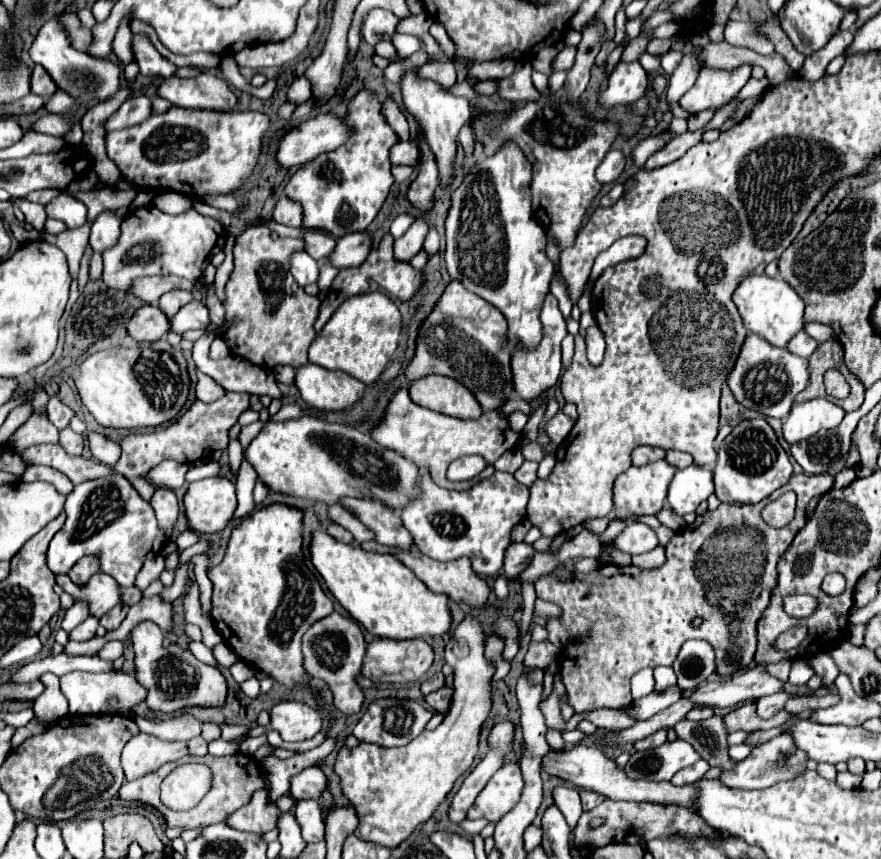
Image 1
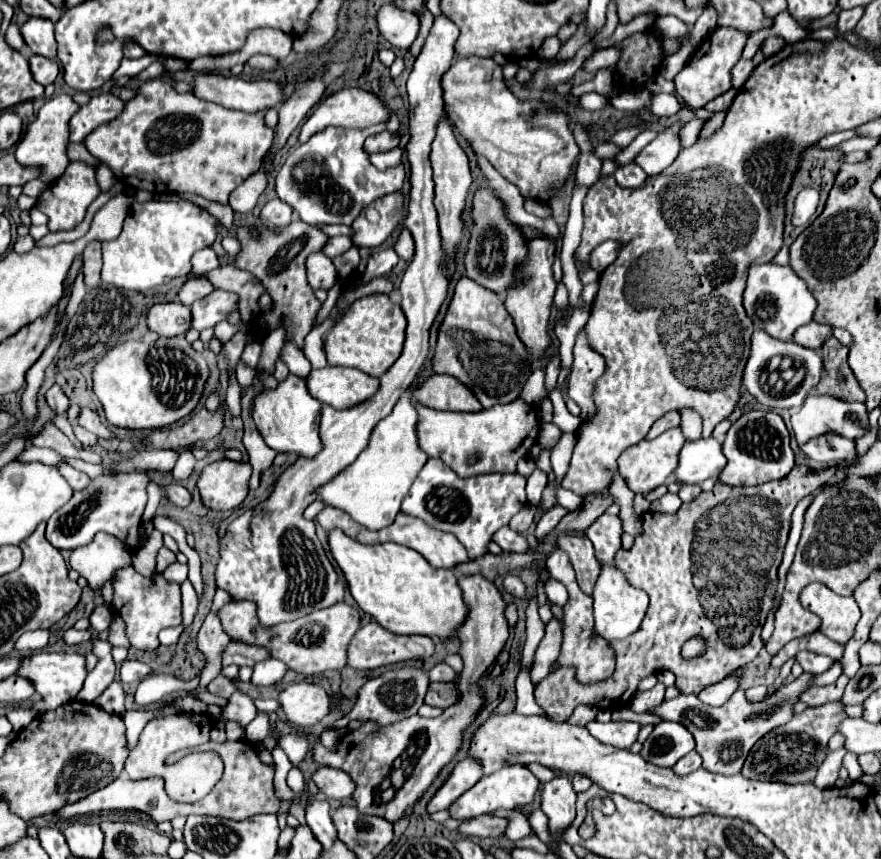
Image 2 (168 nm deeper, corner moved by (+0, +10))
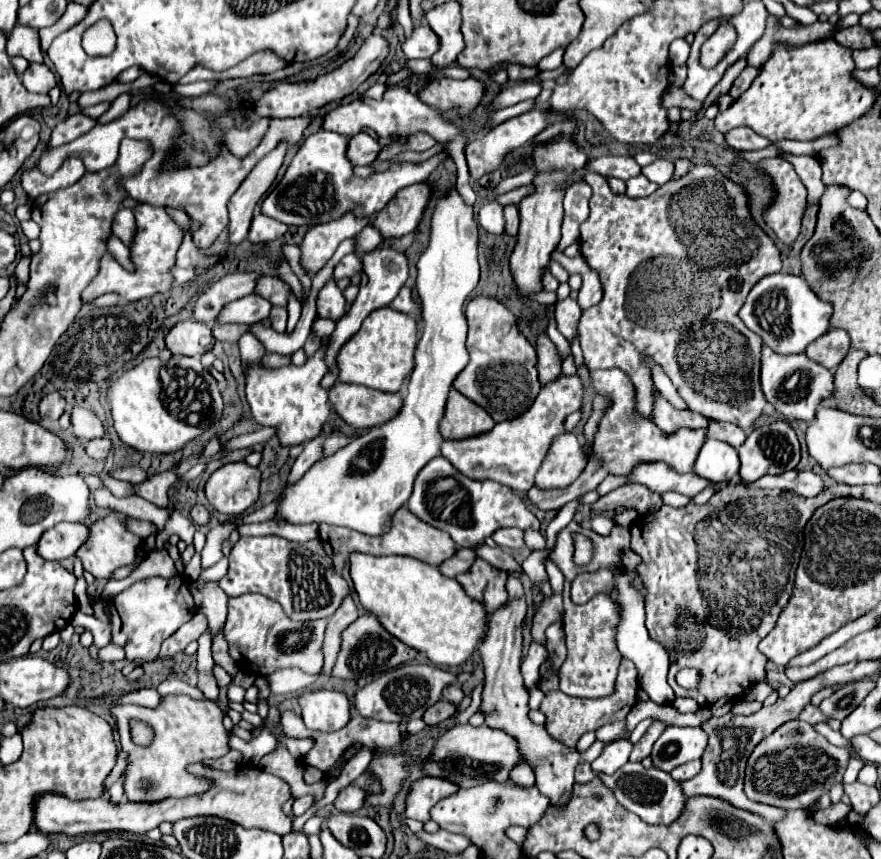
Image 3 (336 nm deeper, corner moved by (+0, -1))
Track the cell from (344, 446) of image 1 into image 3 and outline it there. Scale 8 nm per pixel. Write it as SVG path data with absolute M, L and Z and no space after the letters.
M322 349L302 367L290 365L270 369L258 361L252 365L244 365L242 371L246 379L246 399L250 403L252 417L266 427L278 427L278 439L284 447L306 443L322 431L330 417L328 393L320 387L320 379L326 373Z

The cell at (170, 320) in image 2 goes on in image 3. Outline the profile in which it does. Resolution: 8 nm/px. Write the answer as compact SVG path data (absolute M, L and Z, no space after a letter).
M198 321L178 323L166 335L166 347L174 355L188 355L188 357L204 355L206 351L210 351L214 347L214 343L216 343L216 339L214 339L210 327L206 327L204 323L198 323Z

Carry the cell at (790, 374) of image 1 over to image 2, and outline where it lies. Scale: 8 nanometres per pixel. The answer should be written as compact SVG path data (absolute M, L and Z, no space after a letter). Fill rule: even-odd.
M754 330L752 334L752 350L744 368L742 386L766 408L798 408L810 388L814 388L820 380L822 358L816 350L804 348L794 340L776 340L768 336L764 330ZM780 356L780 366L772 366L770 362Z

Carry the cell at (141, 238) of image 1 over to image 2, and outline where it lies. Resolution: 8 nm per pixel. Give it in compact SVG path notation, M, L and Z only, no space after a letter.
M156 198L150 202L134 202L124 220L122 234L102 244L102 280L124 290L142 292L164 284L164 280L186 276L192 272L192 256L214 244L216 226L218 220L210 212L190 202Z

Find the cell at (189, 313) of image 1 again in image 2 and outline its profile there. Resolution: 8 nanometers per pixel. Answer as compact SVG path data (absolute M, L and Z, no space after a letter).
M214 290L212 294L204 296L204 300L196 300L192 304L192 328L202 330L202 328L214 328L216 322L226 320L228 312L236 306L238 296L232 292L222 292Z

